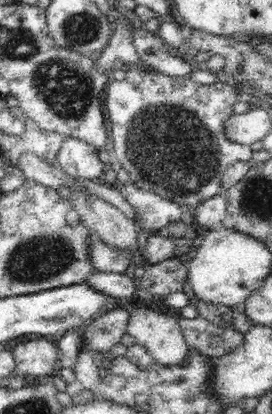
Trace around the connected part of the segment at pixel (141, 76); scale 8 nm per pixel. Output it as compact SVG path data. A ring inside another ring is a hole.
M140 62L136 65L125 65L125 71L127 76L125 80L115 80L111 77L109 84L106 86L106 110L108 110L108 120L112 122L112 128L110 128L110 137L114 144L113 157L114 160L120 163L123 169L130 174L130 182L136 185L138 188L149 190L154 194L159 194L180 206L188 206L192 211L207 198L212 198L214 195L222 195L224 188L222 188L222 174L231 166L234 162L247 162L253 160L254 151L249 146L238 144L237 142L230 142L223 133L225 120L234 115L234 104L237 102L236 96L238 95L239 88L236 88L233 84L227 82L214 82L210 85L200 85L194 82L192 77L170 77L156 70L150 68L150 66Z

